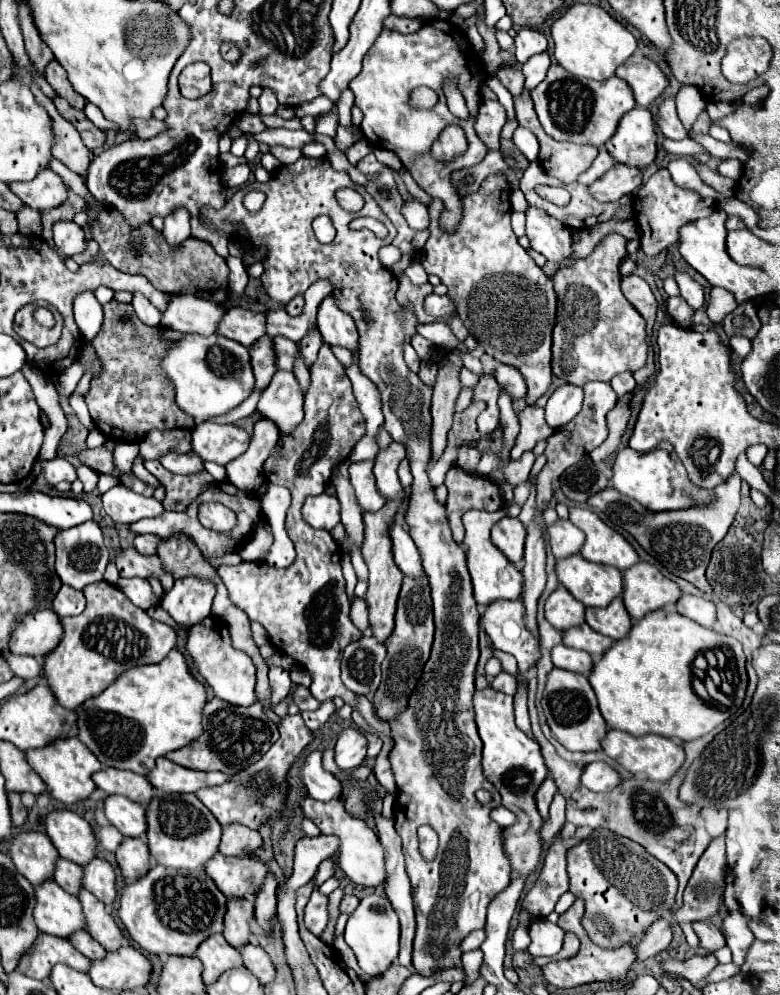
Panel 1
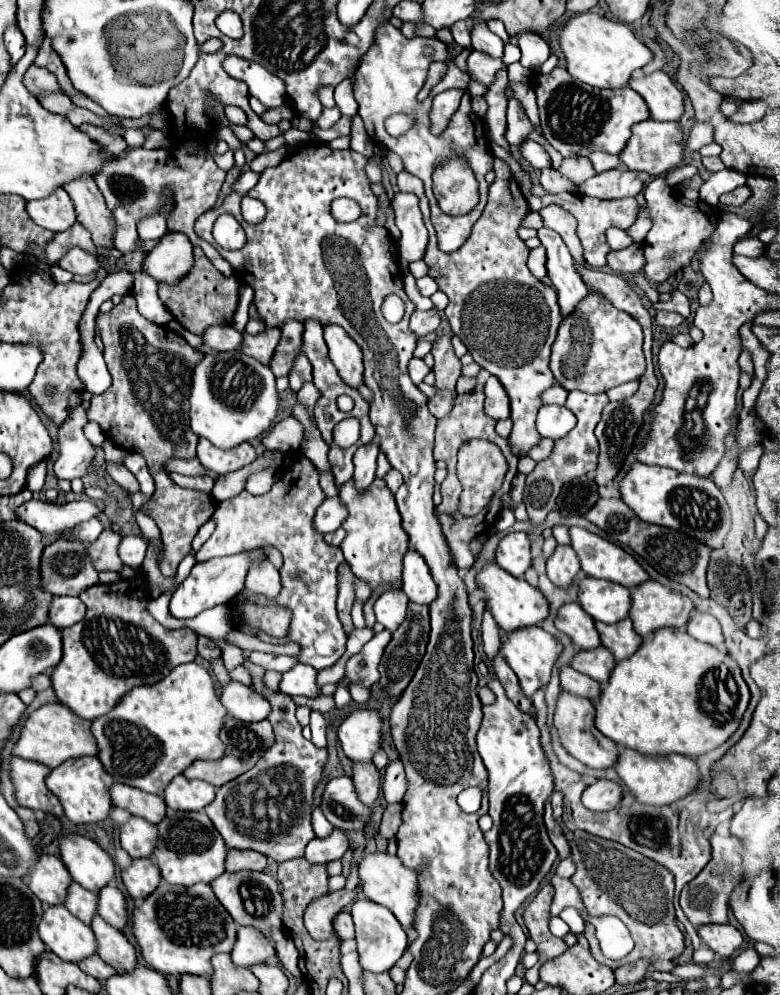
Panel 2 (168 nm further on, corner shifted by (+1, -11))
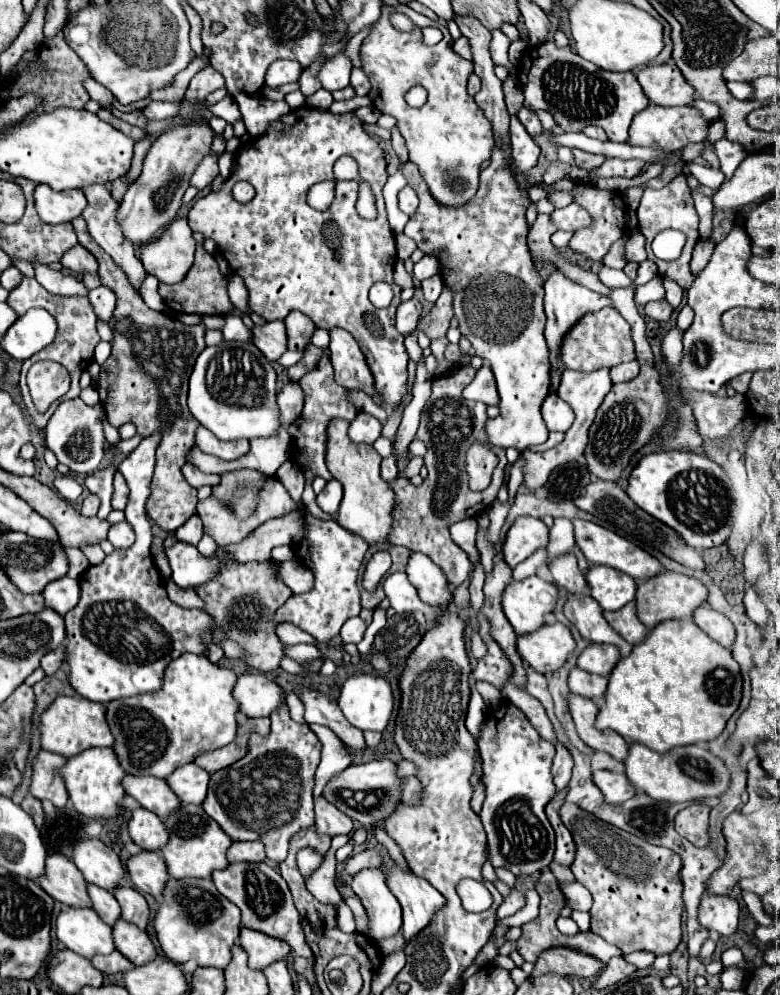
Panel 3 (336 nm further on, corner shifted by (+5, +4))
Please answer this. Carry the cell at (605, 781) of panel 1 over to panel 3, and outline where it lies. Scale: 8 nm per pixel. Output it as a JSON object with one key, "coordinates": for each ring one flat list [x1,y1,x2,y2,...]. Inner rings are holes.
{"coordinates":[[595,770,593,782,605,794,607,804,623,804,631,796,635,796,635,786,627,780,625,774,615,774,609,770]]}

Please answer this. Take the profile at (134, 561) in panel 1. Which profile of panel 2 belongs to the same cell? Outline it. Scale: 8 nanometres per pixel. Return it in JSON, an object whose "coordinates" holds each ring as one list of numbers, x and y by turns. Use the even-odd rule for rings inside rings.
{"coordinates":[[105,529,101,533,101,537,87,547,87,553,89,553,89,557,93,559,93,563,99,571,119,573,125,567,123,561,119,559,119,553,117,553,119,543,121,543,121,535,111,531,111,529]]}

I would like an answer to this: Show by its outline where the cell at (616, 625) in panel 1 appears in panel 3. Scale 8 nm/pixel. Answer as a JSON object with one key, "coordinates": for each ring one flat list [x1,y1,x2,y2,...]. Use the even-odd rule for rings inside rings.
{"coordinates":[[629,602,621,610,605,612,605,618,629,644,637,644,649,634,649,628,643,622,639,622,639,618,637,618,635,602]]}

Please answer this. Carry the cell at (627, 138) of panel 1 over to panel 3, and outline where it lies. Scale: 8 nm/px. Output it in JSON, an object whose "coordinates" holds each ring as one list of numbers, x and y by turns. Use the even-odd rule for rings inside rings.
{"coordinates":[[649,104,639,116,633,118,629,128,629,144,631,146,647,146,647,148,661,148,667,152,681,152,691,142,701,142,707,138,709,124,695,112,693,108,663,108]]}

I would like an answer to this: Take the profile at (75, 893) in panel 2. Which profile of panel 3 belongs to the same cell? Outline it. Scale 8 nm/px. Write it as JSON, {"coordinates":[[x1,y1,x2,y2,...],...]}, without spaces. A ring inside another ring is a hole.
{"coordinates":[[89,884,89,896,93,900,93,910,101,916,101,920,109,926,113,926,119,918,121,918,121,908,119,902,115,900,115,896,103,888,95,888,93,884]]}

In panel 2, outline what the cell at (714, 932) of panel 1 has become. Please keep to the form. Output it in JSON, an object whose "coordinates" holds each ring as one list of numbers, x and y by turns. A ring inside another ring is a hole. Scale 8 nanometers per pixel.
{"coordinates":[[701,925,699,927,699,937,701,941,713,949,715,955,719,955,721,959,727,959,735,953,735,949,739,949,739,945,743,943,741,933,731,927,731,925]]}

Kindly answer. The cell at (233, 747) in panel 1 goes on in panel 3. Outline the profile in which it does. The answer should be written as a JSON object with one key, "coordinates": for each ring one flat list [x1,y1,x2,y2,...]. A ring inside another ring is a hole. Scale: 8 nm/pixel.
{"coordinates":[[249,718,245,724,239,726,237,738,235,738,233,744,223,746,219,750,213,750,213,752,207,752,207,754,199,756,195,760,195,764,201,766,203,770,207,770,209,774,235,764,249,750,249,736,251,736,251,732,257,732,257,730,259,730,261,736,267,736,269,734,269,718,259,718,259,720]]}

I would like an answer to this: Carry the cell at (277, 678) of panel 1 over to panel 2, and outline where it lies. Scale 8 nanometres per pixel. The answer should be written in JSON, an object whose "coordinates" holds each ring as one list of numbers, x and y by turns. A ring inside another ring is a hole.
{"coordinates":[[251,663,243,665,251,671,255,691,271,703,271,715,267,719,273,725,277,741,251,771,219,787,215,801,205,807,205,813,229,849,253,849,273,857,277,863,283,863,303,857,305,845,315,837,311,829,311,803,313,789,321,779,321,771,327,761,327,749,315,747,301,735,301,725,295,719,297,705,291,697,279,691,265,695,265,669]]}

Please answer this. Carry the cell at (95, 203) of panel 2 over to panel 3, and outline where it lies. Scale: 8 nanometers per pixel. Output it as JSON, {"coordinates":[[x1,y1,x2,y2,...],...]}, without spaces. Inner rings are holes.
{"coordinates":[[89,186,89,188,83,190,83,194,85,194,87,200,89,200,89,206,83,210,83,218,85,218,87,226,89,226,89,234,91,234,91,236,95,238,95,242,101,244,101,248,115,260,115,264,127,274,129,284,133,284,133,288,139,292,143,278,147,278,147,272,145,272,143,264,141,264,141,260,135,256,135,248,133,248,133,246,123,238,123,234,121,234,121,226,119,226,119,222,117,222,117,218,115,218,119,204,111,198,111,194,109,194,109,190,107,190,105,186]]}

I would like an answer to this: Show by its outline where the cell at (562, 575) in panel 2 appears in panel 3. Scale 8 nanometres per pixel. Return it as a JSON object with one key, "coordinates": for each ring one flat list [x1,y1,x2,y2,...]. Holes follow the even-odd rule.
{"coordinates":[[573,552,555,558,549,564,549,570,551,570,553,578,555,578,555,584,565,588,571,594,581,594,587,588,587,580,585,580,583,572,579,570,577,558,575,558]]}

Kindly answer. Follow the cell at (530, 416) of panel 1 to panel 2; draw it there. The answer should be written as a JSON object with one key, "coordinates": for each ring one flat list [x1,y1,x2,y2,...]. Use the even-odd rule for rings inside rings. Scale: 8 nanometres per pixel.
{"coordinates":[[541,439,539,445,535,445,535,447,529,451,529,457,535,459,535,461,541,461,543,457,547,459,547,455,551,453,551,449,553,449,553,441,551,441,551,439]]}

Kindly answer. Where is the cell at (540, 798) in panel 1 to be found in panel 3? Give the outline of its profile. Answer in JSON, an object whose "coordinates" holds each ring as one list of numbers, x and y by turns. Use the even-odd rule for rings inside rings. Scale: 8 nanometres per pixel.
{"coordinates":[[547,806,547,814,549,814,549,820,555,826,555,834,557,834,557,850,554,853,554,860,557,864,569,868,573,864,573,858,575,858,573,836,567,832,567,828,561,822,561,818,557,814,553,814,549,806]]}

